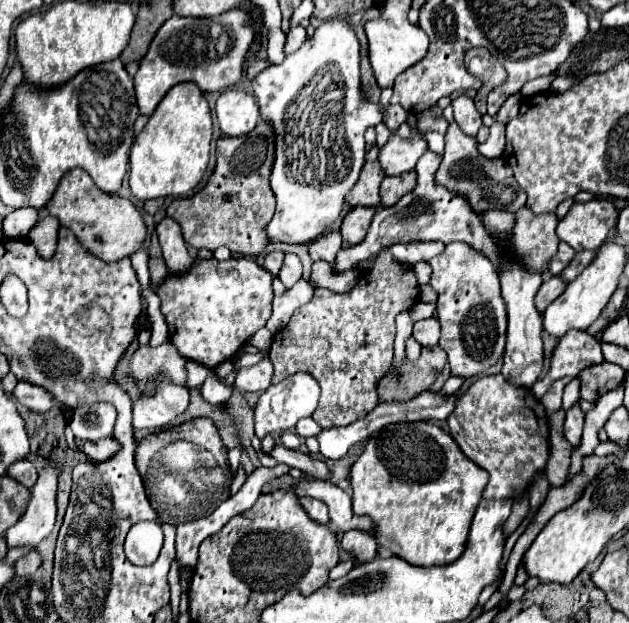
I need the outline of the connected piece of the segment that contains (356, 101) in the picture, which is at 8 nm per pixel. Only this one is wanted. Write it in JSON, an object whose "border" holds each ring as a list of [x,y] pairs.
{"border":[[[326,21],[322,23],[314,39],[308,39],[296,53],[288,55],[280,65],[264,69],[254,81],[254,97],[260,105],[260,119],[274,127],[276,147],[274,147],[274,169],[270,171],[270,187],[276,197],[276,213],[266,225],[270,241],[280,243],[312,243],[330,231],[332,223],[338,219],[346,193],[358,181],[360,169],[364,165],[366,141],[364,131],[370,125],[382,121],[378,105],[364,99],[360,87],[360,45],[346,21]]]}

